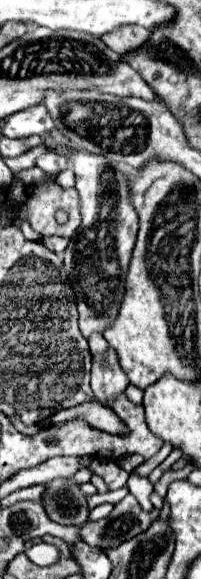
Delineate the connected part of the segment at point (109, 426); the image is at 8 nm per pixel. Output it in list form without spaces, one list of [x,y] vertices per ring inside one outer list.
[[[84,403],[84,405],[72,407],[72,409],[64,409],[52,417],[52,423],[62,423],[62,421],[70,421],[70,419],[84,419],[100,431],[118,433],[118,435],[126,433],[126,425],[116,417],[116,413],[106,409],[100,403]]]

